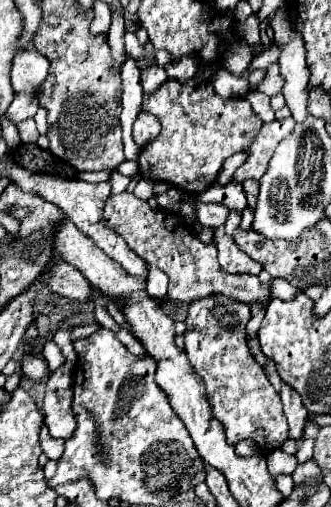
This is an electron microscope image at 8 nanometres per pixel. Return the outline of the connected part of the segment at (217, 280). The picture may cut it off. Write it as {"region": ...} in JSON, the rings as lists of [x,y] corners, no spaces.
{"region":[[[121,192],[111,196],[103,208],[103,222],[107,228],[113,228],[119,236],[129,242],[129,248],[147,260],[149,266],[163,270],[169,276],[169,292],[171,300],[193,302],[197,298],[205,298],[211,294],[223,294],[237,302],[253,302],[255,296],[269,298],[269,290],[259,284],[257,276],[245,274],[227,274],[221,270],[217,262],[217,248],[213,244],[203,244],[189,222],[177,212],[171,210],[153,210],[145,200]]]}

